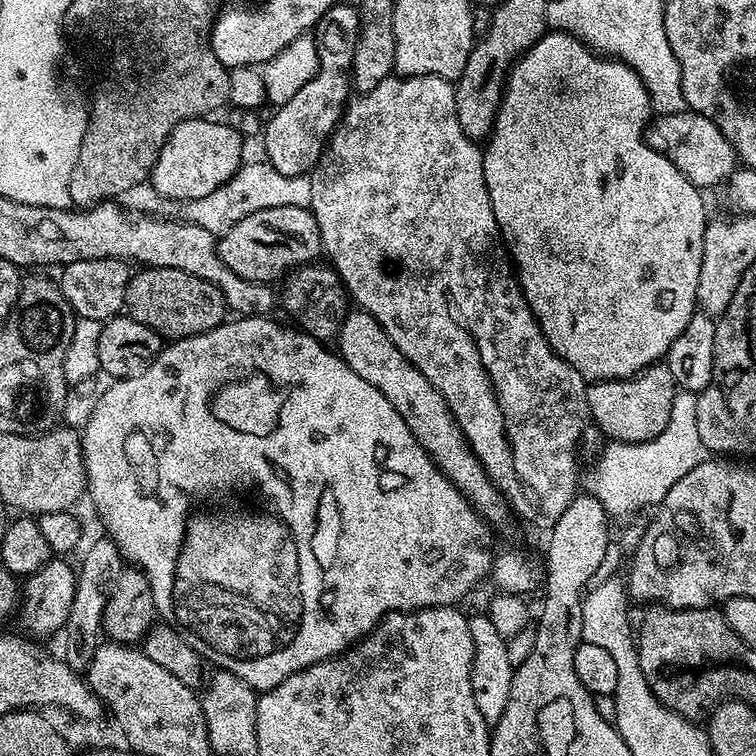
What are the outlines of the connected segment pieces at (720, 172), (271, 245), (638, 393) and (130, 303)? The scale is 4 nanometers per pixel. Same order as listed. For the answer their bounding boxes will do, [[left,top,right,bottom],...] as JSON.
[[646,110,738,190],[216,206,321,285],[587,362,677,444],[124,267,230,341]]

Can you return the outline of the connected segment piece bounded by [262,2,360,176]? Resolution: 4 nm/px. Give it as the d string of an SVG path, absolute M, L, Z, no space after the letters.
M338 2L330 10L326 10L324 23L315 29L314 36L318 41L317 56L320 59L320 68L314 74L312 80L304 86L284 105L277 107L273 118L263 125L264 148L268 151L266 160L272 164L274 170L284 175L302 176L311 173L316 163L320 160L320 153L328 145L328 137L340 123L346 105L349 103L350 95L350 73L354 62L354 50L360 33L360 13L355 7L352 8L344 2Z

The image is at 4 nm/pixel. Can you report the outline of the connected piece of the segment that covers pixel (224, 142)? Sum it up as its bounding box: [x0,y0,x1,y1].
[150,118,242,202]

